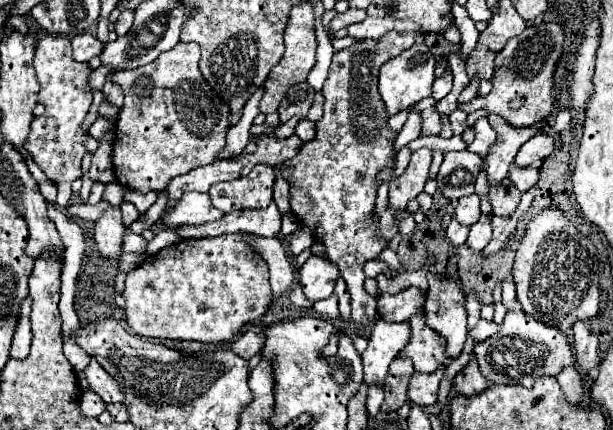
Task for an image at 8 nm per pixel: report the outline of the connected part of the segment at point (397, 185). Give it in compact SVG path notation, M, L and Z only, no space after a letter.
M421 148L413 152L405 172L389 182L389 208L395 214L395 224L401 236L411 234L415 228L413 214L407 212L407 202L413 200L419 192L423 192L431 160L433 160L433 154L429 148Z

